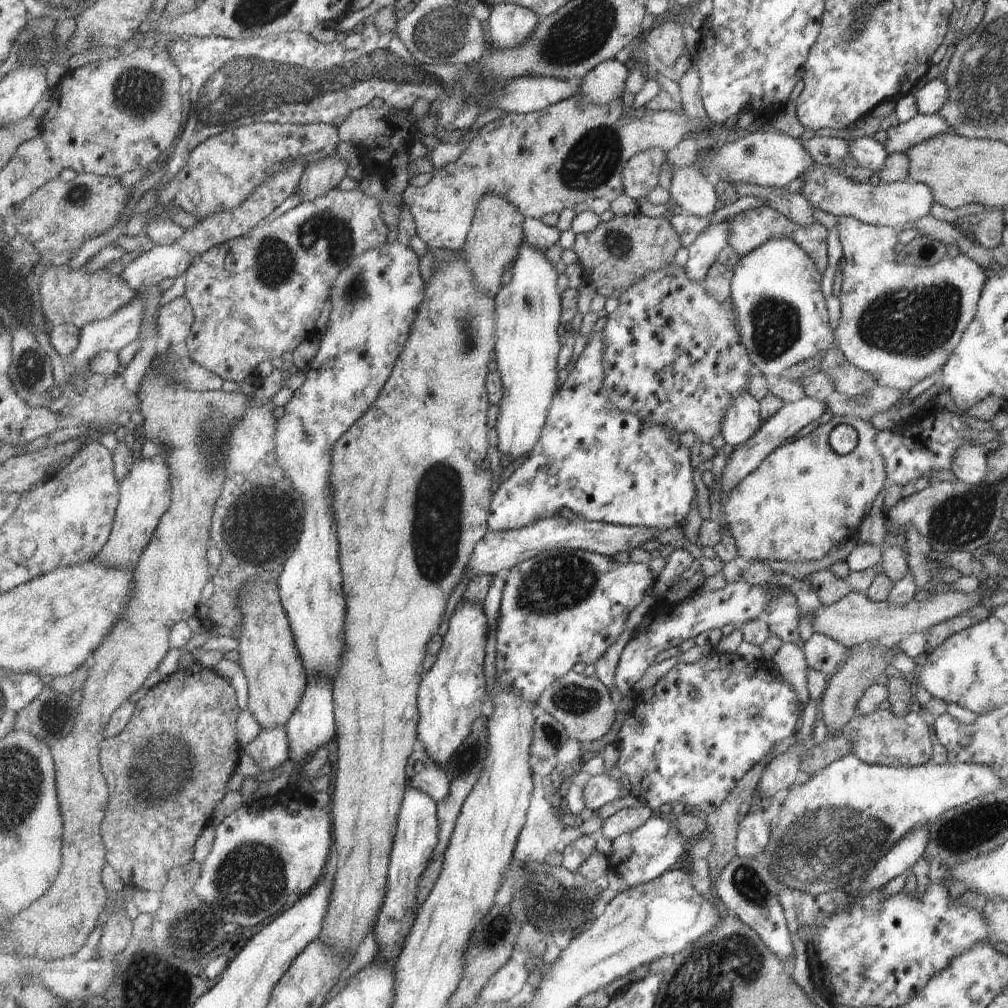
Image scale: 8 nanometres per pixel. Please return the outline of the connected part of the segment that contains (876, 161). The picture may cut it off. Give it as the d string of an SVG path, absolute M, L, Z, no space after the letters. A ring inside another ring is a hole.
M870 137L854 138L848 142L849 160L872 173L883 168L889 155L882 143Z

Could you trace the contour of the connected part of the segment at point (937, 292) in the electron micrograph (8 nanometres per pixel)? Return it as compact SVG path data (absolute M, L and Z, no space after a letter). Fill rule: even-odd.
M847 215L838 216L836 222L846 257L842 292L838 298L841 303L838 327L831 327L826 312L826 300L820 287L823 273L818 272L814 261L800 246L791 239L779 237L741 257L732 269L730 302L737 311L741 344L748 349L754 367L770 380L780 378L783 370L799 362L837 349L846 363L868 372L877 385L884 385L887 390L911 389L942 368L968 324L975 318L977 303L987 280L985 270L970 256L961 253L930 267L916 267L907 262L897 264L892 248L899 242L900 228L870 225Z

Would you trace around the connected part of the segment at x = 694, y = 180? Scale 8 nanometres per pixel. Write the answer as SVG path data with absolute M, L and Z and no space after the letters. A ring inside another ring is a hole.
M696 165L674 170L674 178L670 192L679 210L690 212L690 215L706 217L716 212L716 202L718 202L718 199L715 187L699 172L699 168Z

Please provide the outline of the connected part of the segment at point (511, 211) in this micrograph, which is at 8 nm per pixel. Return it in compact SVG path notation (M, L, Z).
M492 191L487 195L476 210L473 230L466 246L466 258L474 270L477 284L489 295L496 298L501 290L502 276L519 258L522 244L525 242L525 221L521 209L509 199Z

